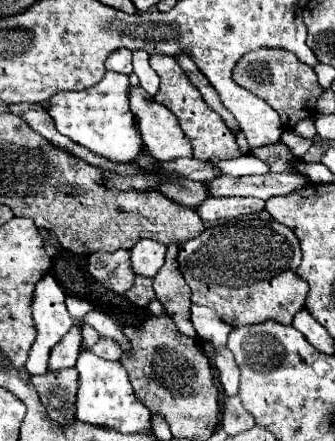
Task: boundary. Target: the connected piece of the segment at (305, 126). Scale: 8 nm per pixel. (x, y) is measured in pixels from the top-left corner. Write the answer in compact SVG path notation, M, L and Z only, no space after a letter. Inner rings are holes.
M306 118L306 120L300 120L296 126L294 126L296 134L300 136L306 136L306 138L314 138L316 136L316 126L314 126L314 118Z

